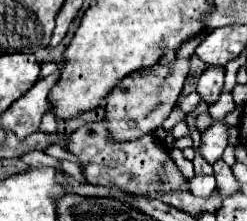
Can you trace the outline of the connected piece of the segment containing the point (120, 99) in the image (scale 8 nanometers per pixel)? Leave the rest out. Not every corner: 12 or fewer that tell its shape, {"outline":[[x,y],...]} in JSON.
{"outline":[[202,35],[170,67],[134,71],[106,99],[112,139],[156,131],[174,109],[188,57]]}

